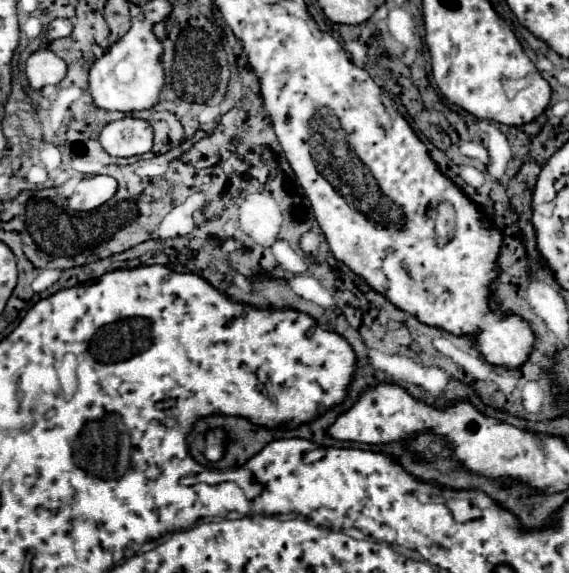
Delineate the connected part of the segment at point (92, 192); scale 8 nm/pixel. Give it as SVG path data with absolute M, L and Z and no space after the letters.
M88 176L78 182L76 190L68 198L72 210L96 210L106 204L118 192L118 182L112 176Z

